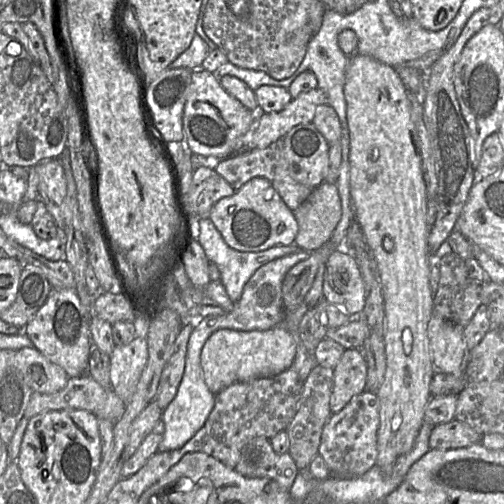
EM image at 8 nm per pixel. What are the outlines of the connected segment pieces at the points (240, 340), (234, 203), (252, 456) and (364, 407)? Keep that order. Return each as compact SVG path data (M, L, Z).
M284 321L265 331L218 330L207 339L200 355L205 383L216 395L237 382L276 376L292 366L296 349L295 339Z
M263 177L246 182L232 196L213 205L209 219L231 248L241 252L260 252L275 246L295 243L298 224L293 212L286 206L272 183Z
M264 436L252 438L247 442L234 469L246 478L275 480L289 492L299 473L289 452L277 454L270 439Z
M368 389L353 396L342 410L331 415L323 428L319 446L319 455L323 458L330 477L357 478L376 465L379 424L379 399L375 392Z

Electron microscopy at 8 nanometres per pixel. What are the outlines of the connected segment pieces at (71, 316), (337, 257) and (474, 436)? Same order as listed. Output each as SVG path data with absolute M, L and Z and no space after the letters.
M53 288L44 305L23 328L33 343L48 360L62 367L69 377L78 377L88 370L92 350L90 321L75 288Z
M343 248L333 250L326 259L322 295L349 315L357 315L364 308L362 274L355 259Z
M457 420L438 424L433 427L429 438L430 449L458 449L481 441L482 435Z

